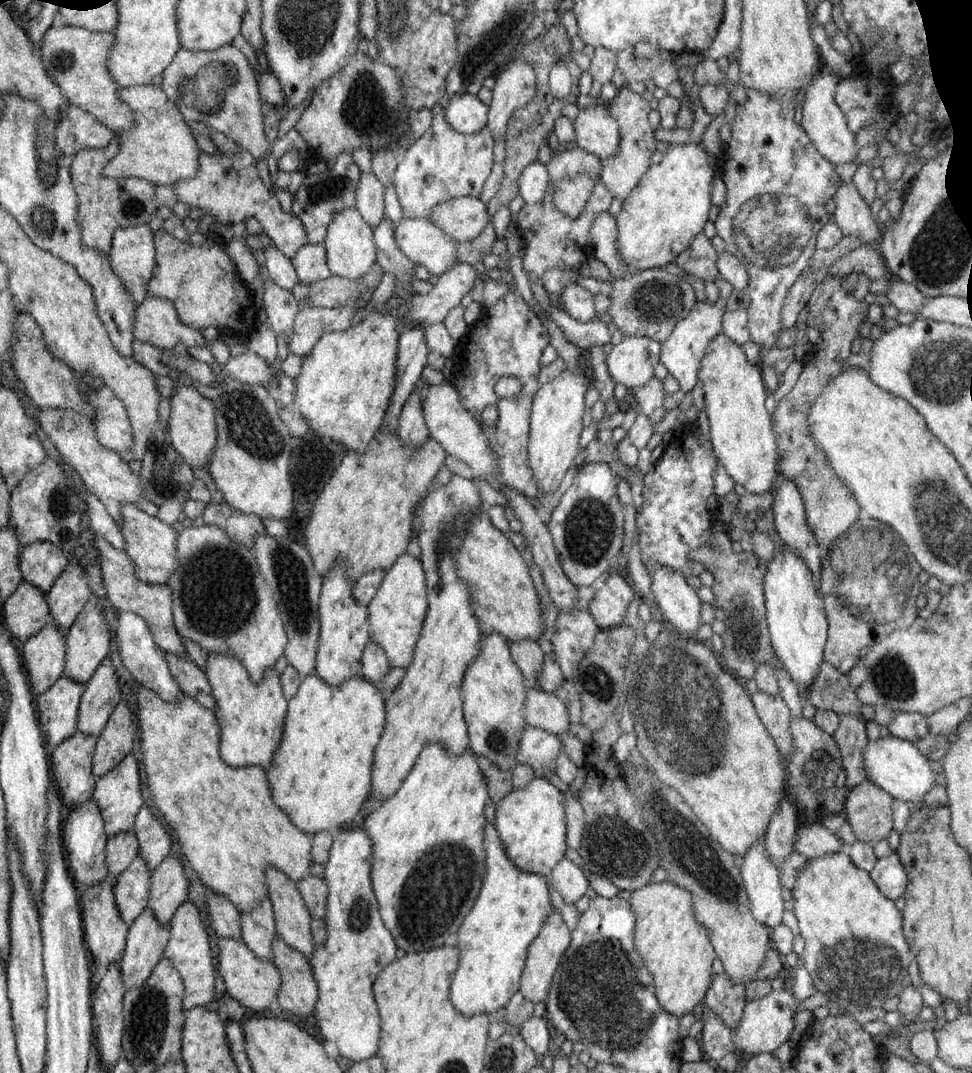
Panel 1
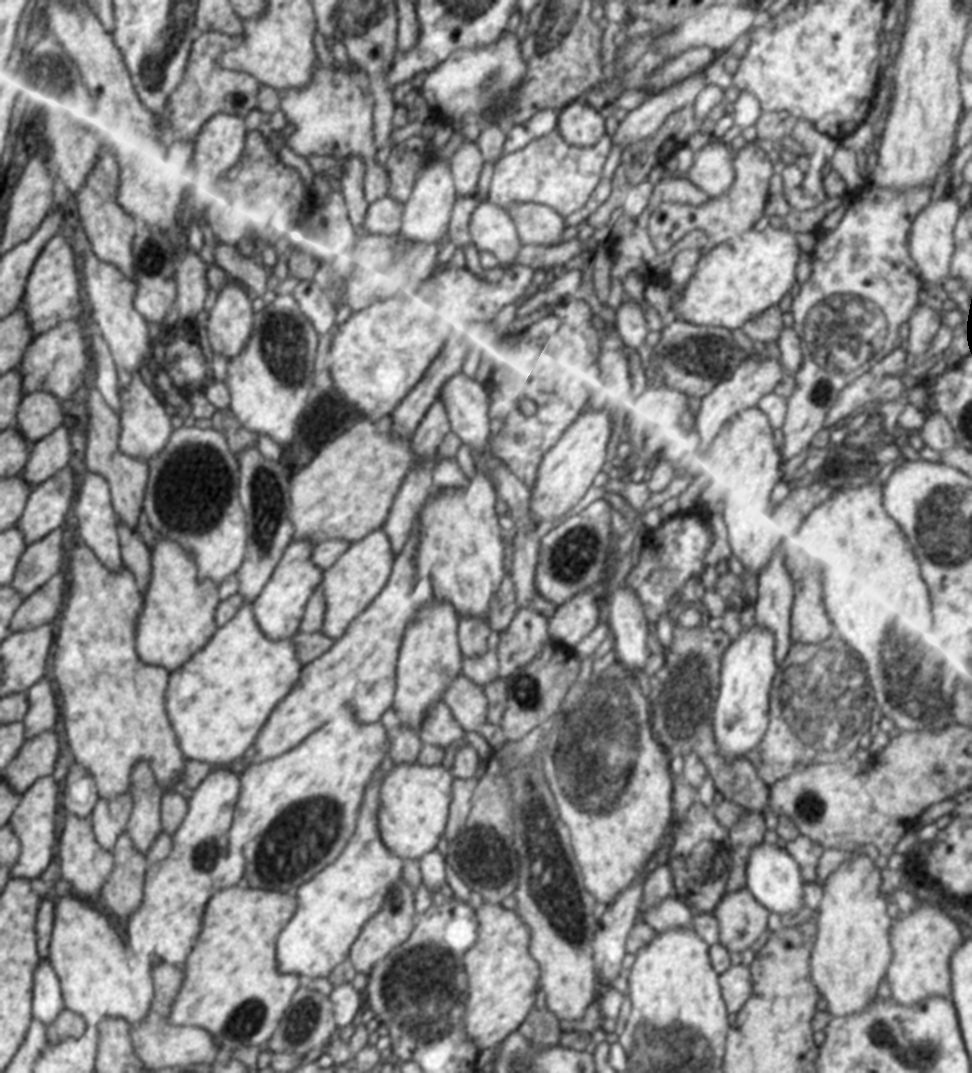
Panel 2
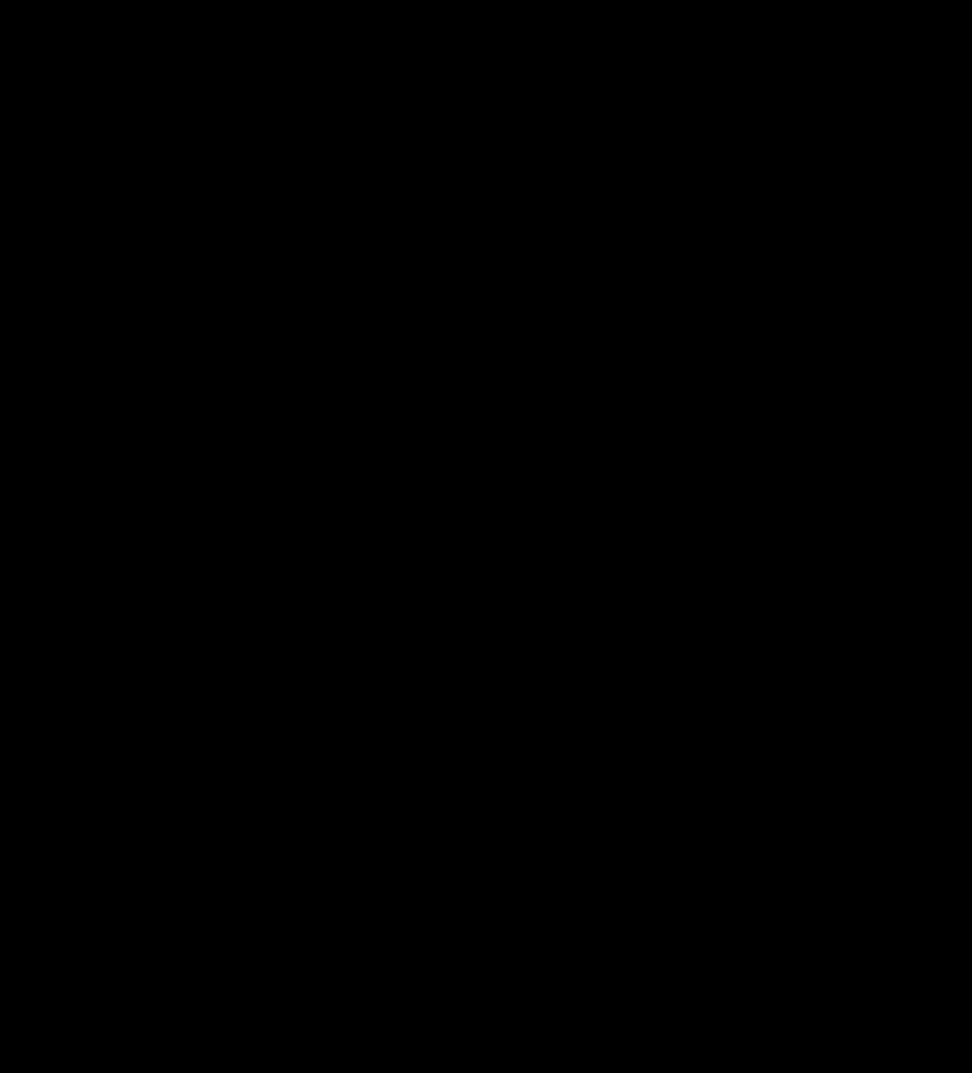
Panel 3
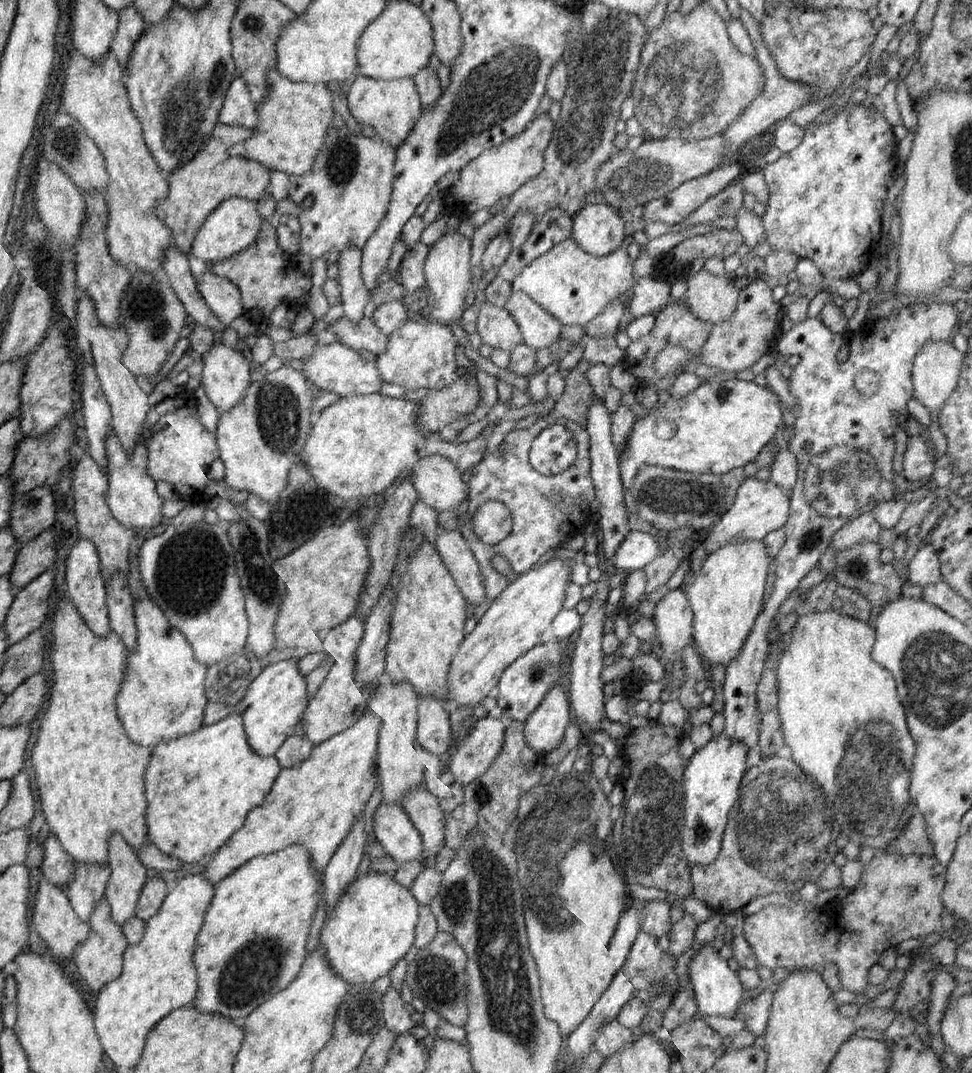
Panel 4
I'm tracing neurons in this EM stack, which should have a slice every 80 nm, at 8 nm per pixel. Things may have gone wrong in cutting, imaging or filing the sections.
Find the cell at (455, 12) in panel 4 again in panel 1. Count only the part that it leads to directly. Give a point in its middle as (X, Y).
(250, 29)

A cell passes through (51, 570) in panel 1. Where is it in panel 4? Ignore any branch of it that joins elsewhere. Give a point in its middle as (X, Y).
(32, 513)

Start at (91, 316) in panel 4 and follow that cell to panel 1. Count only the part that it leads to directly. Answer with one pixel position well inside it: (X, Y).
(105, 474)

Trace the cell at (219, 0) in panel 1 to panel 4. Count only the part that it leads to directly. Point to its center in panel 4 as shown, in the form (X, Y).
(398, 45)

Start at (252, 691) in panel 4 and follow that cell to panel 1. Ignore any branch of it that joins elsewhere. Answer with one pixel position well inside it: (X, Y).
(345, 624)

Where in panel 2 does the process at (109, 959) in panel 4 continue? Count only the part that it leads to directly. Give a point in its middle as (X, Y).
(123, 891)

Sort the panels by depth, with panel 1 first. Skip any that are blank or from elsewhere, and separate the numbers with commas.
1, 2, 4

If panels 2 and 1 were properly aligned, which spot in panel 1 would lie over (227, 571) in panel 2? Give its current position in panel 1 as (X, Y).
(272, 649)

